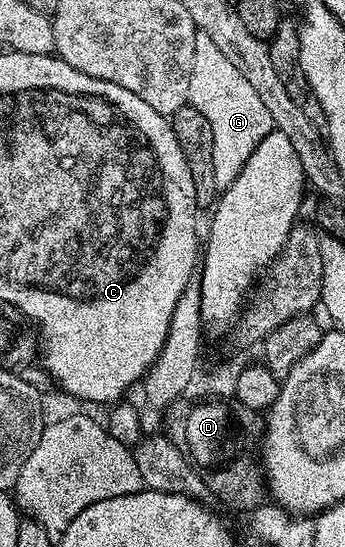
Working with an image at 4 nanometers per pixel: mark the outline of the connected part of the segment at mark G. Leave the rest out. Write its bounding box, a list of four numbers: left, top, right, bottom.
[188,32,273,187]

